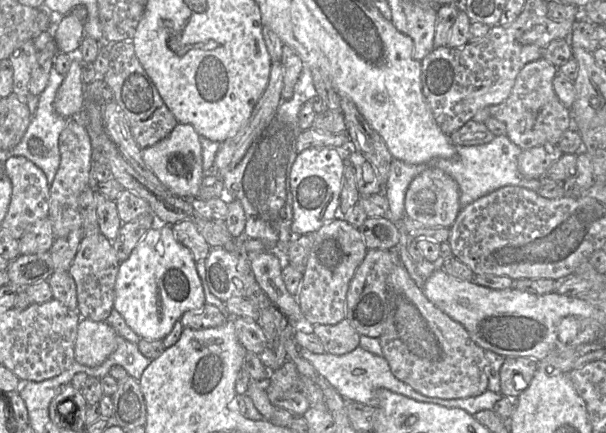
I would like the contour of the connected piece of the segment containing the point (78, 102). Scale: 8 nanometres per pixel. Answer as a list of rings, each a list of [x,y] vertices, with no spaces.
[[[73,58],[70,69],[57,91],[54,107],[56,112],[65,119],[72,119],[74,116],[78,116],[86,105],[82,69],[82,62]]]

